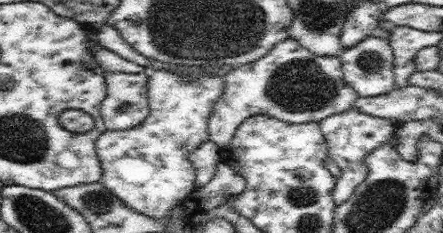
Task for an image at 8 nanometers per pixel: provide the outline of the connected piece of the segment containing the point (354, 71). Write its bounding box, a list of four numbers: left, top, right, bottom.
[339,34,397,97]

